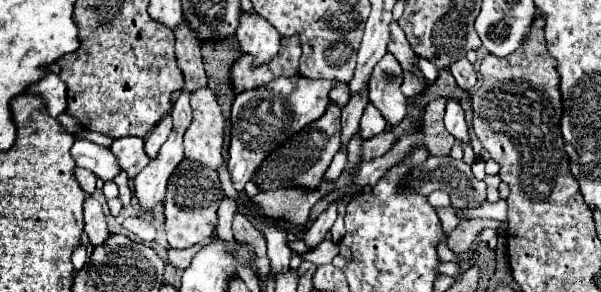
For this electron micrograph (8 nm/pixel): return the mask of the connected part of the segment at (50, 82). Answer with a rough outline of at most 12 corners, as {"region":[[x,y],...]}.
{"region":[[57,74],[31,86],[57,118],[67,108],[67,86]]}

